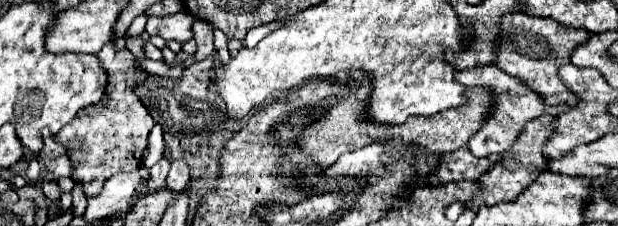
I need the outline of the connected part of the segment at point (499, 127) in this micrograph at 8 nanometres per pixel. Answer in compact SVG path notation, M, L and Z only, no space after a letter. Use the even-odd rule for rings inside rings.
M475 66L475 68L457 70L455 80L459 80L459 84L465 84L465 86L491 88L491 98L493 98L491 116L487 116L487 124L483 124L483 128L479 128L479 132L475 132L475 136L471 136L471 140L469 140L469 150L475 156L495 156L495 154L501 154L501 152L509 150L513 146L513 142L517 140L519 132L523 130L525 122L529 122L529 120L533 120L541 114L557 116L557 114L567 110L565 104L545 106L541 102L541 98L535 92L531 92L531 88L527 88L521 80L515 80L513 76L503 74L497 66L483 66L483 68Z

